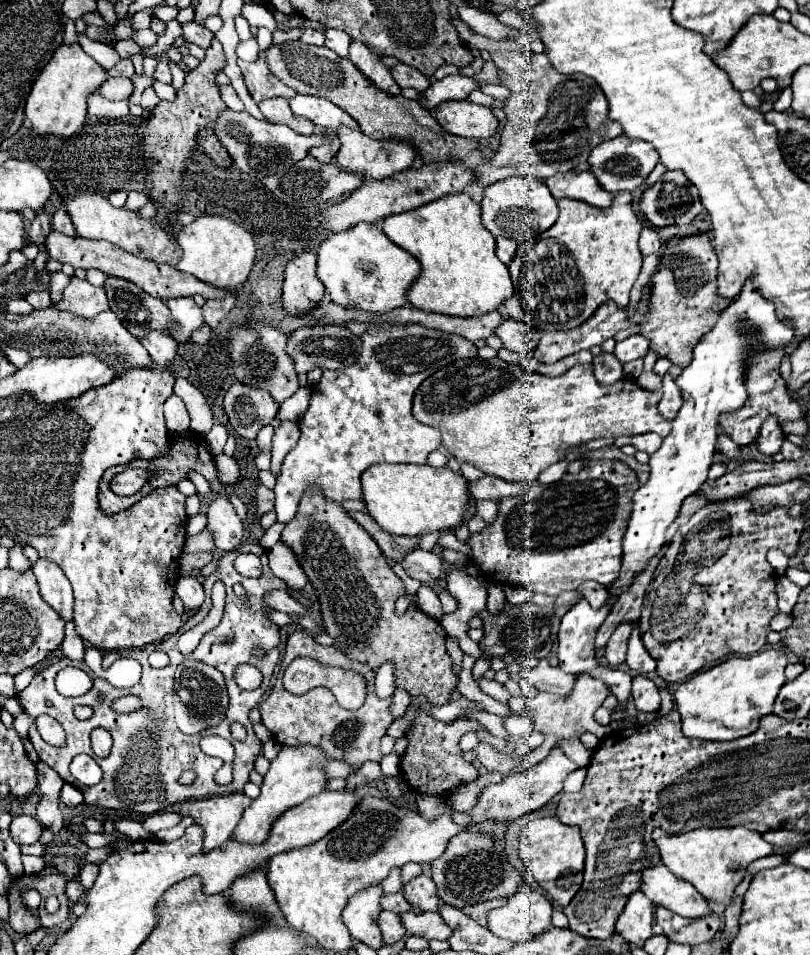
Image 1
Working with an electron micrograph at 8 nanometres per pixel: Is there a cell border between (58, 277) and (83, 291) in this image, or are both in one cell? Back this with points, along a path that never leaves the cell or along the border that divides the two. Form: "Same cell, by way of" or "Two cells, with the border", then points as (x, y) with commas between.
Two cells, with the border (51, 303), (56, 303), (56, 301), (62, 299), (62, 293), (64, 293), (64, 289), (66, 289), (66, 285), (70, 283), (72, 277)

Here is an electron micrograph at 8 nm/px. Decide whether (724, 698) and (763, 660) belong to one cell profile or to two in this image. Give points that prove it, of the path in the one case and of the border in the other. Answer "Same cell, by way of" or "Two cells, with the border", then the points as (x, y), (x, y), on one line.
Same cell, by way of (744, 680)

